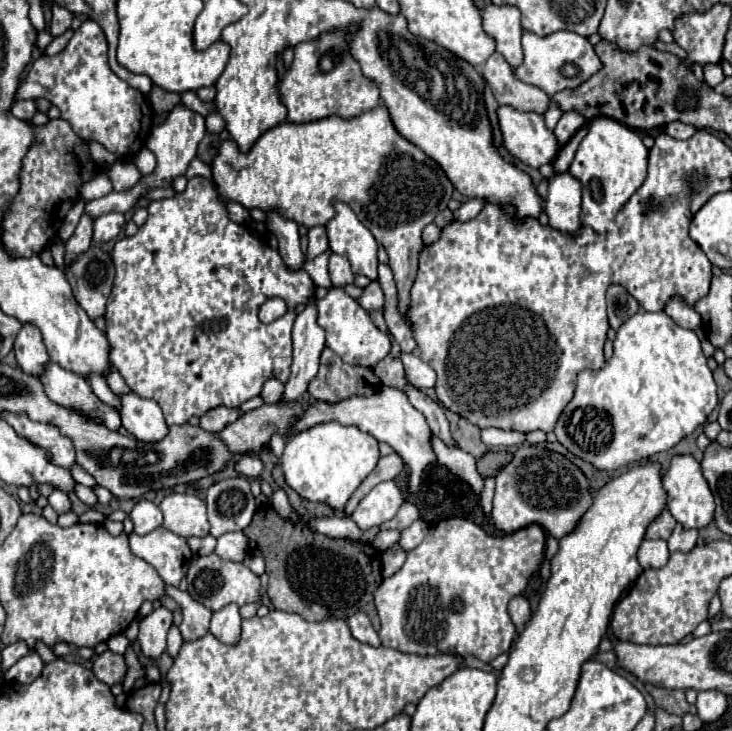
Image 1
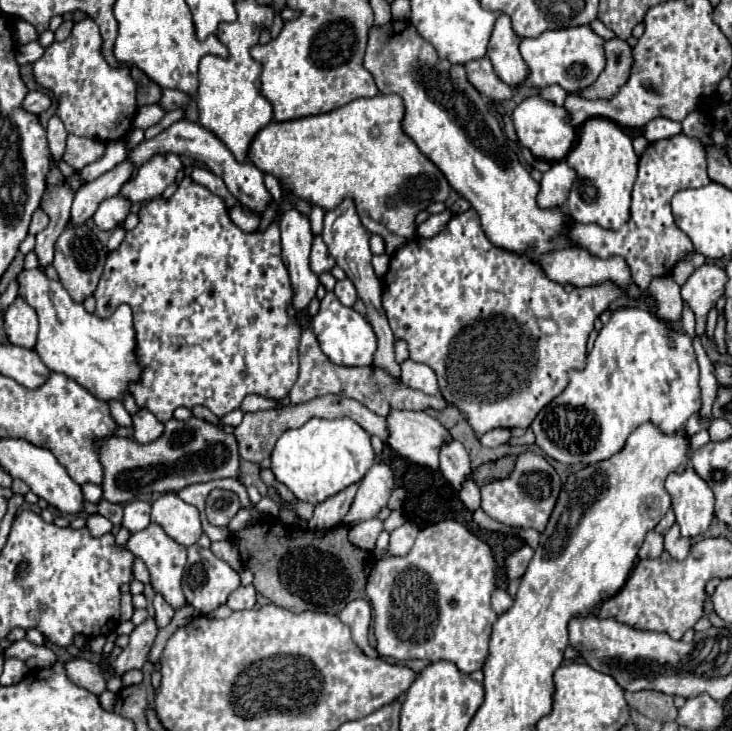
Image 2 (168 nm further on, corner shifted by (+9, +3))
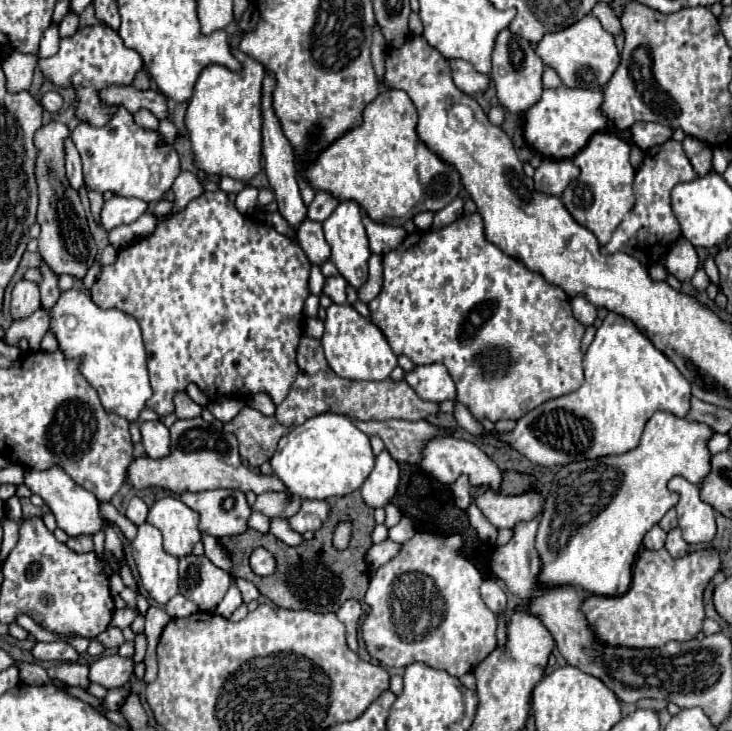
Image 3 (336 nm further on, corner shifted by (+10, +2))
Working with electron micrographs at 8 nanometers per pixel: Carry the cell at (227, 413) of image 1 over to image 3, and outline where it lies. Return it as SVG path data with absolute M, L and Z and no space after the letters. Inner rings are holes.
M175 392L173 396L173 404L175 404L175 414L177 418L197 418L201 416L201 406L195 404L185 392Z

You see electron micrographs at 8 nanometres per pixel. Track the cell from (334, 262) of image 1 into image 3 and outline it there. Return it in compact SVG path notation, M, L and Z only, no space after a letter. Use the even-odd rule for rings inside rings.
M305 218L297 228L297 240L299 240L299 246L305 250L311 264L321 266L325 260L329 260L331 248L323 236L323 228L319 222Z

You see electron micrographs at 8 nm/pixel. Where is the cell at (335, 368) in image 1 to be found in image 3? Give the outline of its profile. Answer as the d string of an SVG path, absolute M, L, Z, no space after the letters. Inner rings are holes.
M303 336L297 346L297 366L299 370L291 384L291 390L275 412L275 418L289 428L295 428L305 420L323 412L343 414L353 420L391 420L391 418L425 420L427 416L439 412L439 406L435 402L421 400L405 380L393 382L389 378L381 382L355 382L337 376L325 360L321 342L309 336Z

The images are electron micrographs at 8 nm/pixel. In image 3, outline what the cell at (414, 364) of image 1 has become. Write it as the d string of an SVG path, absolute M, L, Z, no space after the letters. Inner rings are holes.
M443 364L415 366L413 372L405 374L405 382L423 400L443 402L443 400L457 398L455 382L451 380L451 376L449 376L449 372L447 372L447 368Z

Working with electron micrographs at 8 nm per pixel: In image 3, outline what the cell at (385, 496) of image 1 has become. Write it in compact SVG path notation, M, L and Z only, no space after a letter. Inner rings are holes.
M383 450L377 458L375 458L375 468L371 470L369 478L363 482L361 486L361 494L363 500L367 502L367 506L371 508L379 508L385 506L397 490L399 484L399 464L395 458L391 458L391 454L387 450Z

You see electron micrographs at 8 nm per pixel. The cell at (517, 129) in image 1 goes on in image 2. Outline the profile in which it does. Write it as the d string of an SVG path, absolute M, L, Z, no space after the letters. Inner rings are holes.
M540 95L524 99L514 111L512 111L512 121L514 129L518 135L520 147L526 147L532 151L536 159L544 161L560 161L566 157L566 151L570 151L576 135L576 127L568 123L568 115L564 107L556 107L548 101L544 101Z

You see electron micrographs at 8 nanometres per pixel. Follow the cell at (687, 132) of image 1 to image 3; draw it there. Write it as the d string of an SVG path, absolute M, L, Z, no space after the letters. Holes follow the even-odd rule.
M635 122L631 126L631 134L633 134L635 146L639 146L641 150L647 150L647 148L667 142L671 138L673 130L657 124L657 122Z

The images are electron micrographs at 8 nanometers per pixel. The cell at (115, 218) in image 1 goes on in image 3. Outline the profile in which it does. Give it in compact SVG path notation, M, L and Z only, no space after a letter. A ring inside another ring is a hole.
M113 196L103 206L101 224L105 230L113 230L115 226L135 222L141 214L145 214L145 210L147 210L147 202L143 202L139 198Z

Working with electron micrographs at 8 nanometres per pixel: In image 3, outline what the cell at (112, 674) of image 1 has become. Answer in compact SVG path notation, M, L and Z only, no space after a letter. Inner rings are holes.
M107 628L103 634L97 636L97 640L105 646L105 648L113 648L113 646L121 646L123 644L123 634L119 628Z

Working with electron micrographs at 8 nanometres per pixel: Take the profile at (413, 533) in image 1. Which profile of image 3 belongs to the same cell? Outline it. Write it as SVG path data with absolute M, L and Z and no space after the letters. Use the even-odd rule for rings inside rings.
M385 540L385 542L381 542L381 544L373 544L369 550L367 550L367 554L365 554L365 564L371 568L371 570L377 570L379 566L383 566L385 562L389 562L395 554L397 554L397 550L401 548L401 544L397 544L397 542L393 542L393 540Z

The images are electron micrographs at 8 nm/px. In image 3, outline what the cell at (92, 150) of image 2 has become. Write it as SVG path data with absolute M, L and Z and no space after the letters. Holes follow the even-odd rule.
M49 122L35 132L35 178L37 178L37 194L39 194L39 208L37 208L37 222L41 226L39 234L39 254L49 264L55 274L71 274L75 278L83 278L89 266L95 262L97 246L89 232L87 218L79 200L79 194L71 184L65 180L65 152L63 140L69 136L65 124Z

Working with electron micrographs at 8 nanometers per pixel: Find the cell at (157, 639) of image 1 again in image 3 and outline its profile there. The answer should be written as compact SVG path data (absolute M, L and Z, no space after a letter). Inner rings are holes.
M103 656L89 666L89 680L103 688L119 688L133 676L133 660L115 656Z

